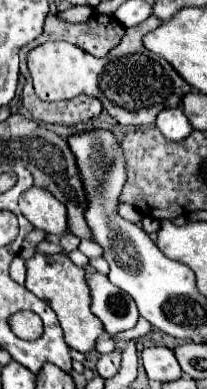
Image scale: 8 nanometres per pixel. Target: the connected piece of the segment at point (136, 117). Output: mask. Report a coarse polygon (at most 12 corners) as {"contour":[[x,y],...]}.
{"contour":[[127,28],[103,58],[67,42],[27,54],[41,100],[95,96],[123,126],[153,126],[191,92]]}

